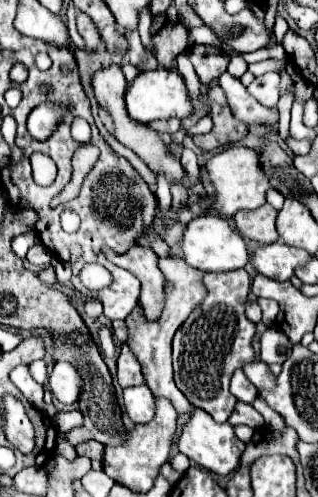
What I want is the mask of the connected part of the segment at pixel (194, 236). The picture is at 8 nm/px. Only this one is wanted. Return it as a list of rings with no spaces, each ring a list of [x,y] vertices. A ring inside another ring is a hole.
[[[203,214],[189,222],[183,242],[181,242],[181,250],[185,254],[185,262],[203,272],[239,270],[239,268],[245,268],[245,264],[251,258],[243,236],[231,228],[227,218],[221,218],[215,214]]]

